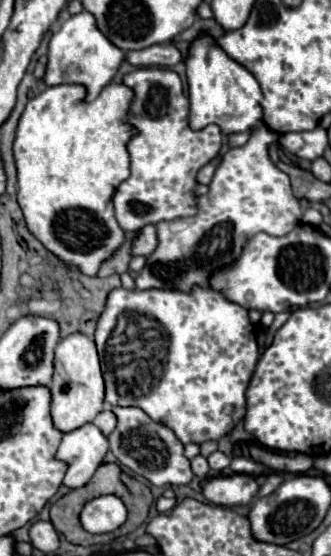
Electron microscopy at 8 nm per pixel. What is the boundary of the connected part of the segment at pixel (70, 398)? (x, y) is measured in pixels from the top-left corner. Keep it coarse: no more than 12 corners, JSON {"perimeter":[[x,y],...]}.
{"perimeter":[[92,337],[58,343],[50,391],[62,433],[104,409]]}

